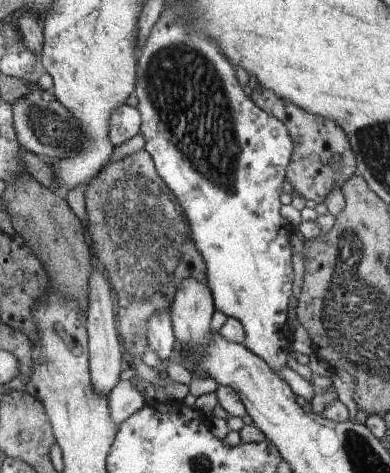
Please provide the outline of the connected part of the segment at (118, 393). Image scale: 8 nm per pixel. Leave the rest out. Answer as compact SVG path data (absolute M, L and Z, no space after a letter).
M136 378L121 380L108 397L112 418L119 427L126 419L129 419L131 415L147 404L145 395L143 395L142 383Z

